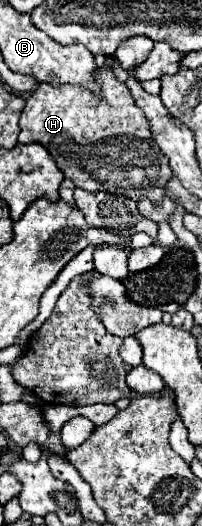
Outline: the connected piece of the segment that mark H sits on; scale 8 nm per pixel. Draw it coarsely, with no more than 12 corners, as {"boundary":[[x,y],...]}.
{"boundary":[[113,58],[39,84],[19,144],[83,190],[159,204],[171,168]]}

